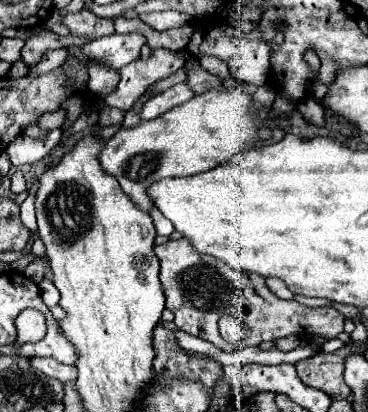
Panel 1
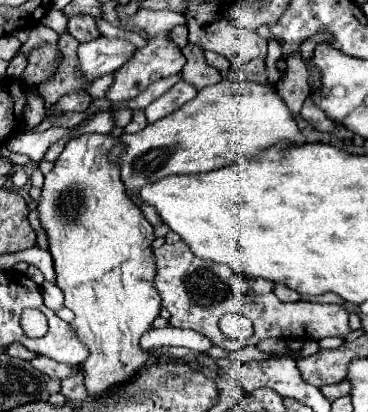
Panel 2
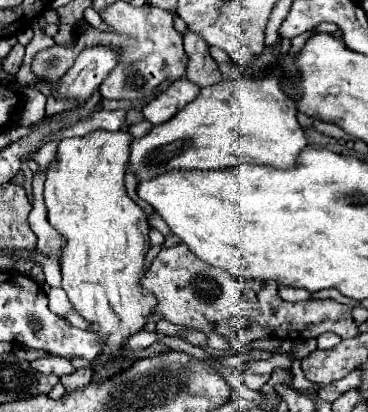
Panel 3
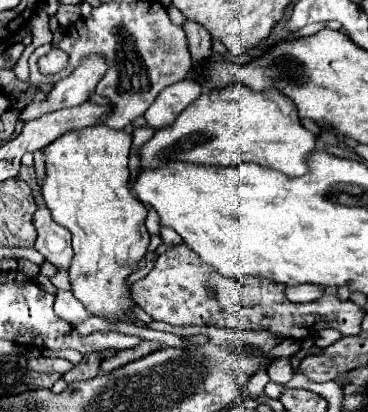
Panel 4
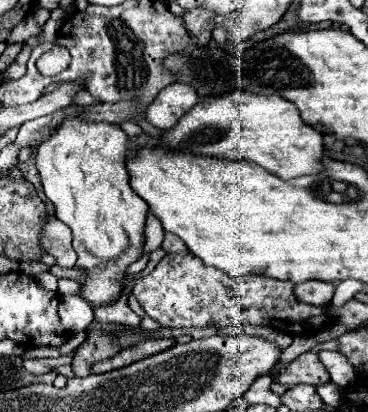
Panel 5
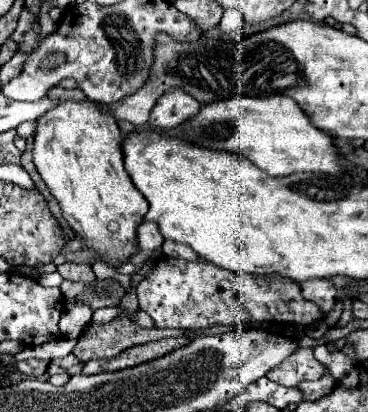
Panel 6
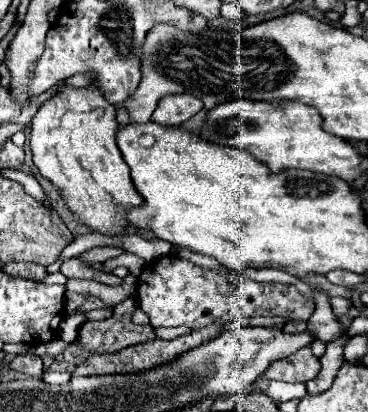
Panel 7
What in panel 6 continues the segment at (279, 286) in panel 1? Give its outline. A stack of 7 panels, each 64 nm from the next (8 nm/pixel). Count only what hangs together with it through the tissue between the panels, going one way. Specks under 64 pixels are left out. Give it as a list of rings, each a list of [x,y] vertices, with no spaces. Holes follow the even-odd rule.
[[[308,280],[304,284],[300,284],[302,288],[302,294],[316,302],[316,304],[322,304],[322,302],[334,302],[336,300],[336,288],[330,280]]]

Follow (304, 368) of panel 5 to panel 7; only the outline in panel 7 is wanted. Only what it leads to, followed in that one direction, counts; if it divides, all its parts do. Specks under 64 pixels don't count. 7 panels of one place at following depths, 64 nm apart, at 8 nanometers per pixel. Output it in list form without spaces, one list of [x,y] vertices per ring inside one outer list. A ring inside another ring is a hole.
[[[300,348],[284,360],[276,360],[264,372],[266,380],[282,382],[308,382],[320,372],[320,360],[312,354],[310,348]]]

